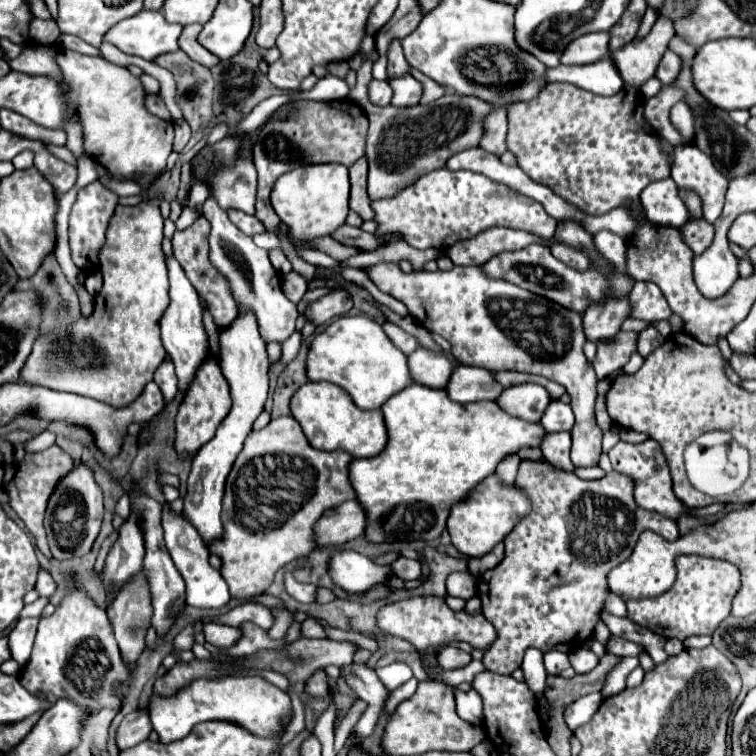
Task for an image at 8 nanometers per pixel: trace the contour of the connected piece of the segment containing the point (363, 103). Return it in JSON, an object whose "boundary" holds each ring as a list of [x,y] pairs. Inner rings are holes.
{"boundary":[[[366,61],[358,71],[358,83],[354,89],[350,89],[348,97],[370,115],[366,157],[370,163],[368,197],[372,201],[394,197],[402,189],[414,185],[422,175],[444,167],[454,153],[480,145],[486,133],[484,121],[488,113],[496,107],[494,103],[488,103],[472,95],[446,93],[440,99],[436,99],[432,107],[430,105],[414,105],[406,109],[398,109],[392,105],[376,107],[366,97],[366,87],[368,81],[372,79],[370,71],[372,63]]]}

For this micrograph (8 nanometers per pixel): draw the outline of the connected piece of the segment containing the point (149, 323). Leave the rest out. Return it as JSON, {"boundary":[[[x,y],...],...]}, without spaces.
{"boundary":[[[150,199],[150,201],[142,201],[134,207],[120,207],[116,209],[114,217],[112,217],[112,227],[108,227],[108,237],[106,237],[106,245],[100,253],[100,273],[104,277],[104,287],[102,291],[94,297],[94,313],[90,319],[80,319],[78,323],[70,325],[68,331],[70,331],[70,347],[66,351],[58,351],[56,345],[48,339],[48,337],[40,337],[36,343],[34,343],[34,349],[22,369],[22,379],[26,383],[32,383],[32,385],[42,385],[42,387],[48,387],[48,389],[54,389],[54,391],[68,391],[68,393],[76,393],[76,395],[82,395],[82,397],[90,397],[90,399],[96,399],[96,401],[102,401],[110,407],[128,407],[132,401],[136,401],[136,397],[142,395],[146,383],[152,381],[152,375],[154,375],[154,369],[166,359],[166,353],[164,353],[164,347],[162,347],[162,341],[160,341],[160,327],[158,327],[158,321],[164,313],[164,309],[168,307],[168,269],[164,265],[164,251],[162,251],[162,239],[164,239],[164,219],[162,219],[162,213],[160,213],[160,199]]]}

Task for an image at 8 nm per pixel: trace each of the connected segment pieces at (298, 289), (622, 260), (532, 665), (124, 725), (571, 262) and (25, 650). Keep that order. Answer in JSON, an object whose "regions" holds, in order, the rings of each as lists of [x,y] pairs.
{"regions":[[[[290,271],[288,275],[284,275],[284,295],[292,303],[298,303],[302,299],[302,295],[306,293],[306,289],[308,289],[308,281],[300,273]]],[[[600,231],[596,233],[596,247],[600,253],[616,265],[622,273],[626,273],[626,241],[610,231]]],[[[530,647],[524,653],[522,671],[524,671],[524,679],[526,679],[528,687],[532,689],[532,693],[536,697],[542,697],[544,685],[546,685],[546,669],[544,669],[544,663],[542,663],[542,651],[540,649]]],[[[144,711],[128,713],[124,717],[124,721],[120,723],[120,727],[116,729],[116,745],[120,751],[130,749],[130,747],[142,743],[144,739],[148,739],[150,731],[152,731],[152,723],[150,723],[148,713],[144,713]]],[[[554,245],[552,255],[556,255],[562,263],[566,263],[568,267],[572,267],[576,271],[584,271],[590,265],[590,261],[588,261],[588,257],[584,253],[576,251],[576,249],[568,247],[568,245]]],[[[28,617],[28,619],[18,619],[18,623],[12,627],[8,639],[10,639],[10,651],[14,661],[18,661],[20,666],[25,666],[30,659],[36,627],[38,627],[40,617]]]]}

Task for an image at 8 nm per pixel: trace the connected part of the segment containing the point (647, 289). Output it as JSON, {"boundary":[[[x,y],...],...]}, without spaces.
{"boundary":[[[648,281],[634,283],[630,291],[630,303],[632,303],[632,317],[636,319],[658,321],[658,319],[670,319],[672,315],[658,285]]]}

